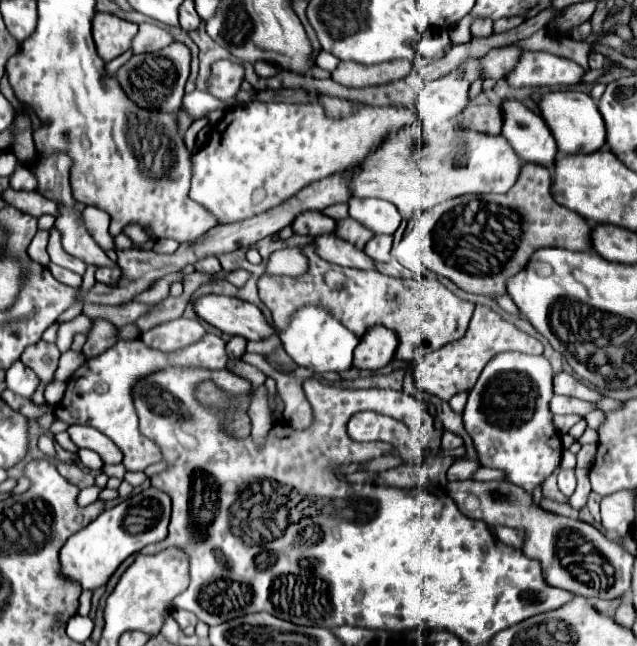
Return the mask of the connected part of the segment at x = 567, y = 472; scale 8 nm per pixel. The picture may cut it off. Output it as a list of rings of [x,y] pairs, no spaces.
[[[560,469],[560,473],[558,473],[558,487],[560,487],[560,491],[566,497],[570,497],[574,493],[574,487],[576,487],[574,469]]]

